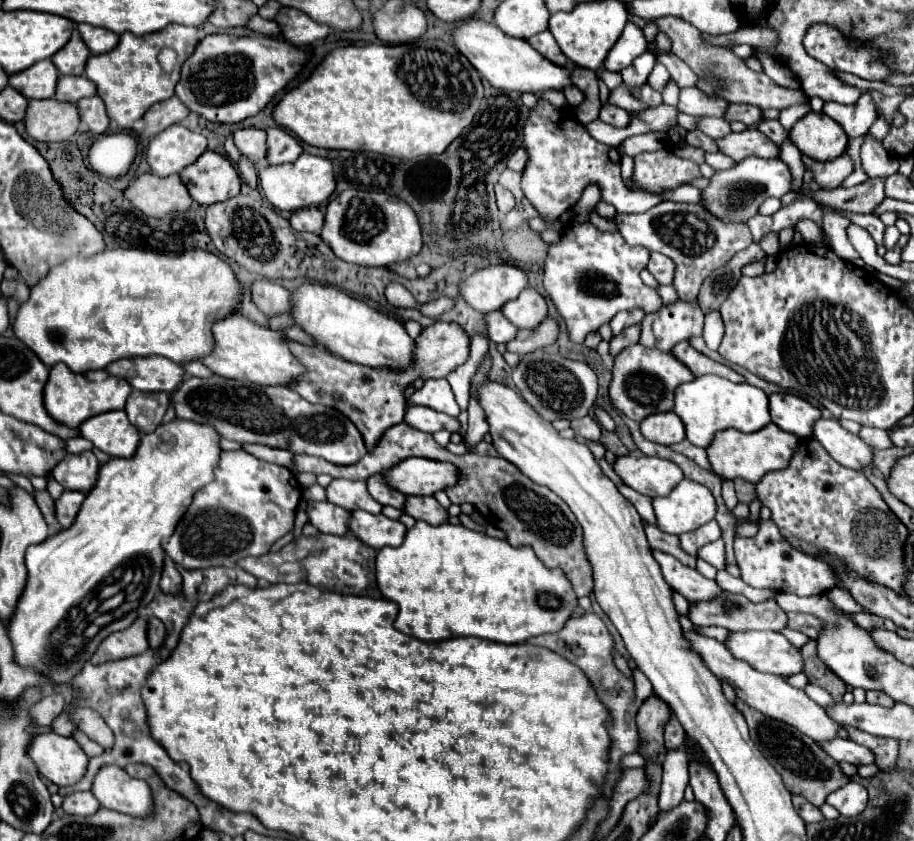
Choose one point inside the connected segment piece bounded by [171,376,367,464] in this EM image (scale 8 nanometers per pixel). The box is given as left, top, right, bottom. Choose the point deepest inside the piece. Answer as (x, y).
(275, 416)

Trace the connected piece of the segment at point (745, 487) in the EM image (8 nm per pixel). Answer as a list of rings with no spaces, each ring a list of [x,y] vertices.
[[[733,480],[735,482],[735,492],[737,492],[737,498],[739,502],[753,502],[757,498],[757,492],[755,492],[755,486],[751,482],[745,482],[745,480]]]

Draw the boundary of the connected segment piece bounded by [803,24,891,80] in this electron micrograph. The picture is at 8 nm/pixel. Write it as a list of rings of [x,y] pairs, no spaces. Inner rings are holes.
[[[811,24],[805,32],[803,48],[831,70],[849,72],[863,80],[887,80],[891,76],[887,66],[875,56],[875,50],[851,48],[831,24]]]

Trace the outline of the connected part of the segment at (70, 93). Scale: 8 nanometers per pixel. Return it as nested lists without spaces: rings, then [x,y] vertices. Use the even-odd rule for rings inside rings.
[[[61,76],[57,82],[55,98],[61,102],[79,102],[81,98],[95,96],[95,84],[85,76]]]

